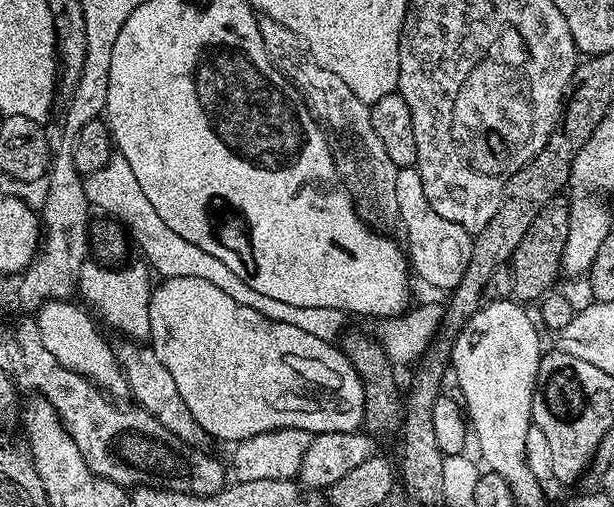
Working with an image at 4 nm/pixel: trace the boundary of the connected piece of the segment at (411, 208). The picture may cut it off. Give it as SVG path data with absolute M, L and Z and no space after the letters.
M400 168L397 174L397 210L399 224L407 231L405 251L409 257L410 271L414 275L416 272L431 288L454 290L465 274L465 266L469 266L472 233L457 226L457 222L441 218L441 214L429 206L429 198L425 198L423 189L417 186L411 168Z

